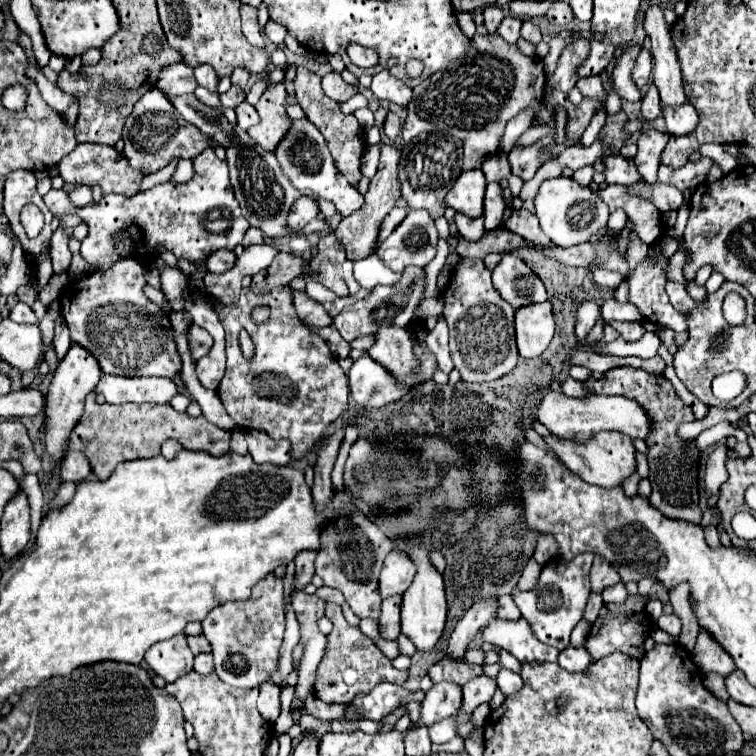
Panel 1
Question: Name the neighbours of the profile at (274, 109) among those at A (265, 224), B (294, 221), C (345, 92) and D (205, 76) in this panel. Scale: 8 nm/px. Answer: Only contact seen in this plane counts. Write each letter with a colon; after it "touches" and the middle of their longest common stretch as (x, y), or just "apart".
A: touches (258, 143)
B: apart
C: apart
D: apart

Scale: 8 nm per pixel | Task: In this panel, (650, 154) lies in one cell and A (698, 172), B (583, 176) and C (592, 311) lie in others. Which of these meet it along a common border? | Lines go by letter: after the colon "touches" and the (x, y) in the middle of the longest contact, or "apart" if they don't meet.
A: touches (657, 172)
B: apart
C: apart

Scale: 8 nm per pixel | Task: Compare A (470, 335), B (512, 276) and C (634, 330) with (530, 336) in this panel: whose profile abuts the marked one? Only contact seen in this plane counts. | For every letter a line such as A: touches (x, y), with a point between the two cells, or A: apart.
A: touches (515, 334)
B: touches (531, 303)
C: apart

